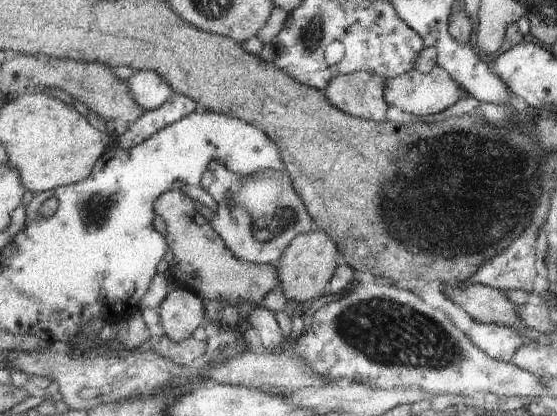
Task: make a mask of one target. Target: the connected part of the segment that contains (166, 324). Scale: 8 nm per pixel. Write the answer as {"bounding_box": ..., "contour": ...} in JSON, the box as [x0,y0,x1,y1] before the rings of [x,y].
{"bounding_box":[159,287,207,343],"contour":[[[176,287],[167,295],[159,312],[164,335],[176,343],[191,338],[207,319],[201,295],[180,287]]]}

